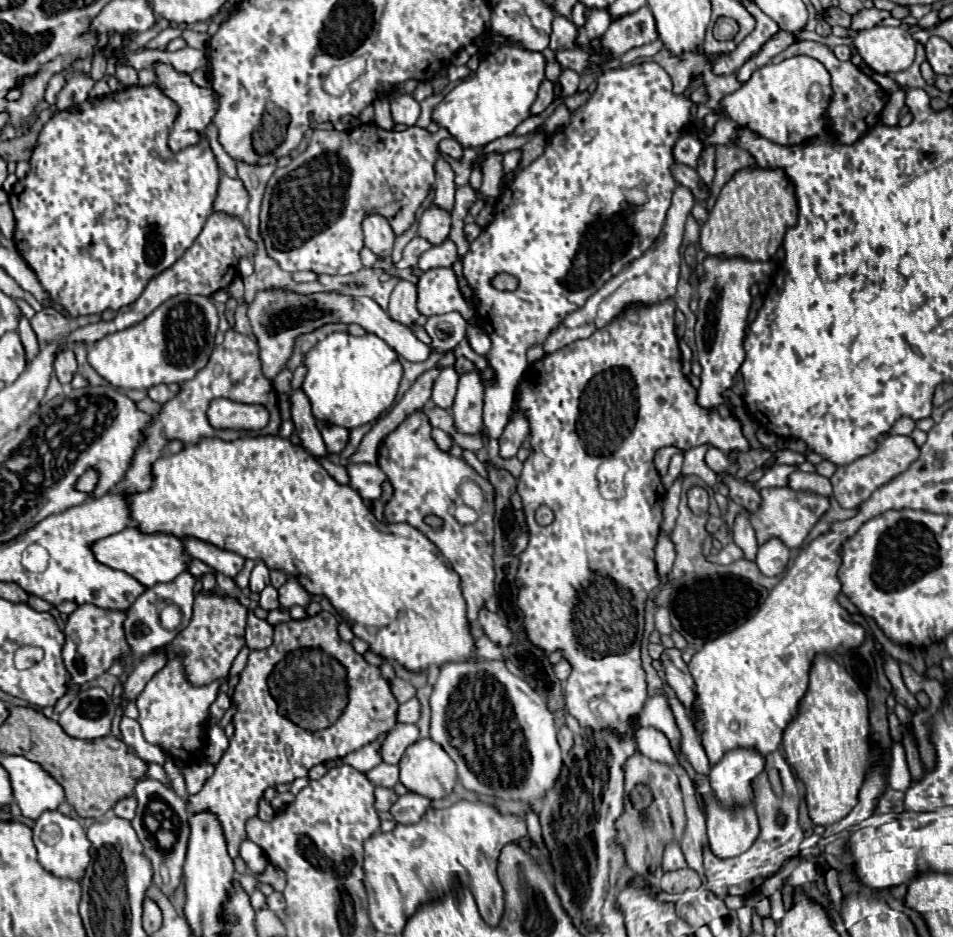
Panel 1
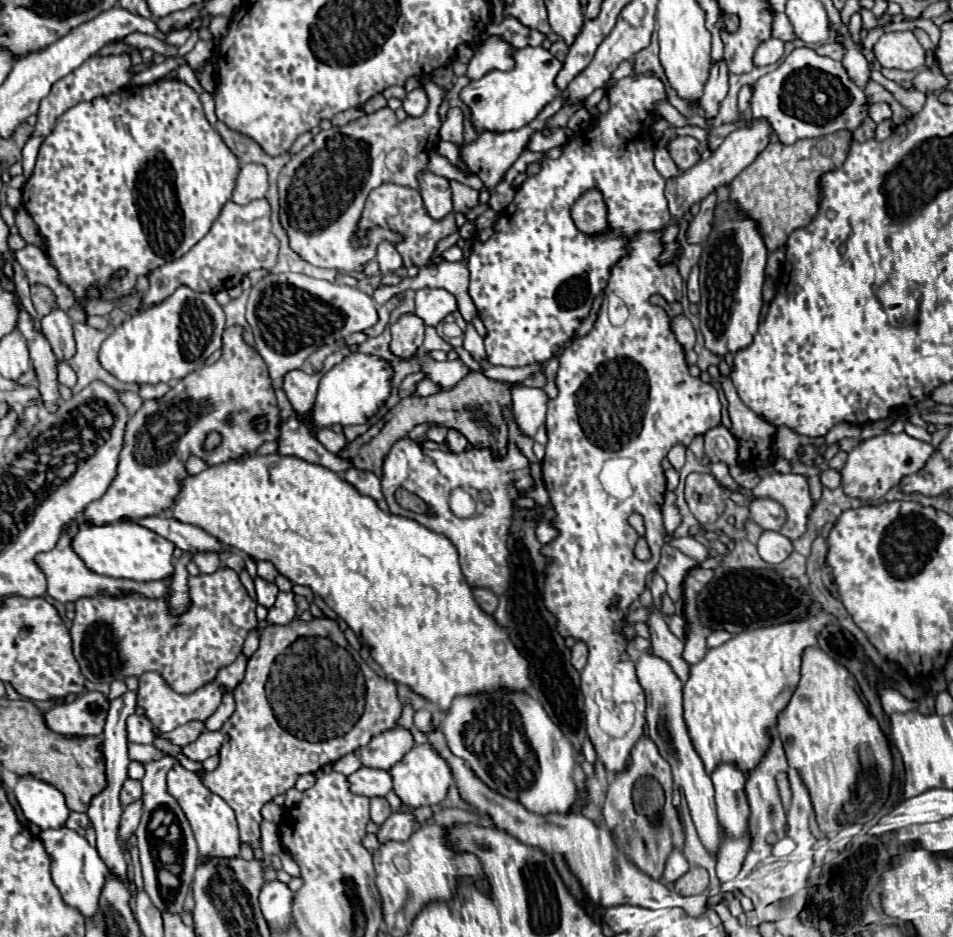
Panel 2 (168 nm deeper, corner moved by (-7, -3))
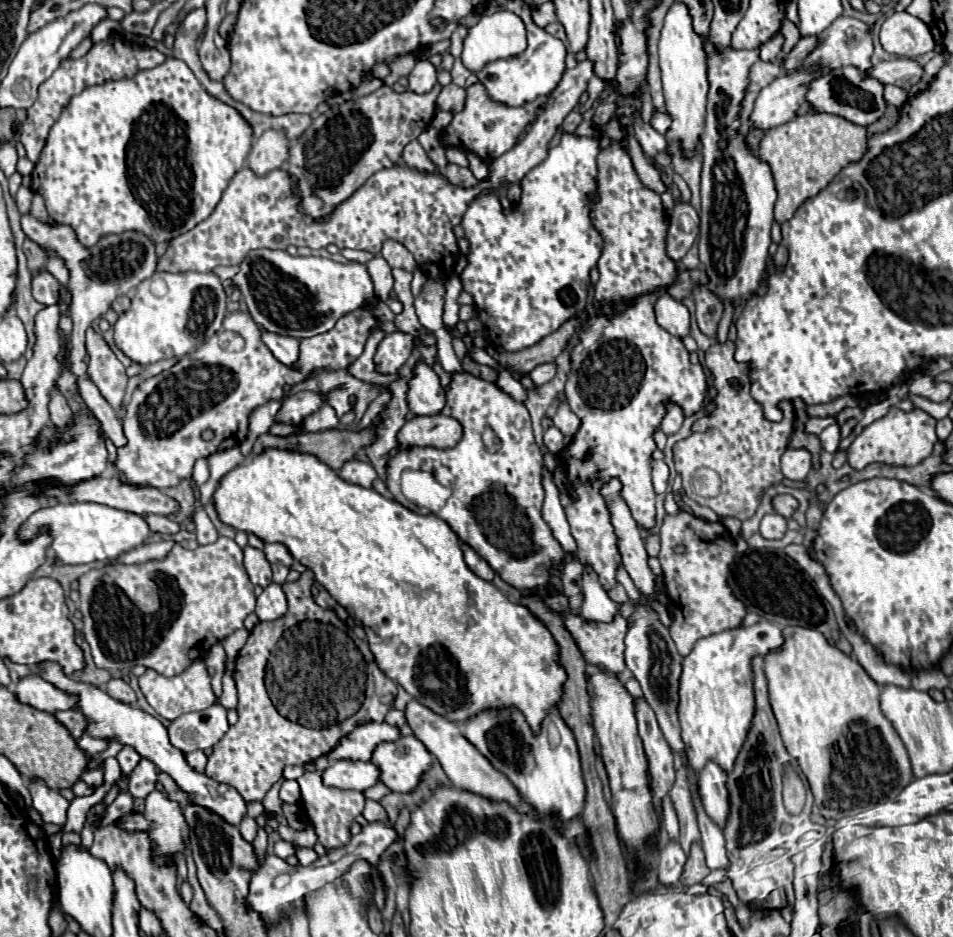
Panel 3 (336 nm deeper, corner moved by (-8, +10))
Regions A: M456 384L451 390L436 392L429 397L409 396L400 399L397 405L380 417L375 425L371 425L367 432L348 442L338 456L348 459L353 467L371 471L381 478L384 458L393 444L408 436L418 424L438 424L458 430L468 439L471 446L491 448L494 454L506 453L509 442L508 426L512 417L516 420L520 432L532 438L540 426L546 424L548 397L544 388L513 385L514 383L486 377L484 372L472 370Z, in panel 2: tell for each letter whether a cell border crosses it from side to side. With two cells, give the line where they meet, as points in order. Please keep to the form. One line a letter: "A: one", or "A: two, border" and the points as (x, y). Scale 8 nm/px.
A: two, border (517, 385), (511, 390), (511, 414), (513, 416)

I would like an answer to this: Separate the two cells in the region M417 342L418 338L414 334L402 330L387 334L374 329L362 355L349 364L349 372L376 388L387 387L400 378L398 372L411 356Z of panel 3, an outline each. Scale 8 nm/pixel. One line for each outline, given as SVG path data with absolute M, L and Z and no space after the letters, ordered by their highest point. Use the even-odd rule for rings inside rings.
M374 329L366 341L362 355L356 358L354 363L349 364L349 372L353 374L355 378L370 382L376 388L387 387L391 382L395 382L400 378L398 372L382 374L376 371L376 363L373 358L377 350L377 345L384 339L384 336L386 336L385 332Z
M397 329L389 334L386 333L384 339L377 345L373 358L376 371L382 374L399 372L414 351L417 342L418 338L414 334L402 330Z

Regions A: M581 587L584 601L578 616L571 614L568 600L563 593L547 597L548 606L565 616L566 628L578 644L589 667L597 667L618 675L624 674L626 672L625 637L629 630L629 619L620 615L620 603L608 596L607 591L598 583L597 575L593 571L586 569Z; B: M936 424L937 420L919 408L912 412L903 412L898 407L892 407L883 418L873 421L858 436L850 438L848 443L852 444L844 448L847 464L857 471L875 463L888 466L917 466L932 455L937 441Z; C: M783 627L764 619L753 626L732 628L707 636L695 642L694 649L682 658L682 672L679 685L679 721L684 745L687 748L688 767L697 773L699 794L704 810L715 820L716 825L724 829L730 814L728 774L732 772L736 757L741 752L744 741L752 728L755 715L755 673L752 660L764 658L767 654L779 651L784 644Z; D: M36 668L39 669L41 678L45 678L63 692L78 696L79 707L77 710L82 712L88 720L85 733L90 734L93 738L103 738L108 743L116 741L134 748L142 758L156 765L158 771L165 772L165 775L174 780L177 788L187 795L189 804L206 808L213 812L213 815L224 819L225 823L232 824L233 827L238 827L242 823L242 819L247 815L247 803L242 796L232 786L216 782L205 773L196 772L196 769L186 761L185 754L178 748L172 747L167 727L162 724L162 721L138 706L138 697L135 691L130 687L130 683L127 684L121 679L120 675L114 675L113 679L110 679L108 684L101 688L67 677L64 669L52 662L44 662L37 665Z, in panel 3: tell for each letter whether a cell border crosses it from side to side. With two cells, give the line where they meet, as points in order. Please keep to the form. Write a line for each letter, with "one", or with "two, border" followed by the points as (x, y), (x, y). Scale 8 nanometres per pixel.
A: two, border (578, 615), (588, 622), (609, 622), (619, 615)
B: one
C: two, border (696, 772), (708, 761), (714, 760), (727, 774)
D: two, border (101, 688), (112, 697), (124, 703), (137, 706)

